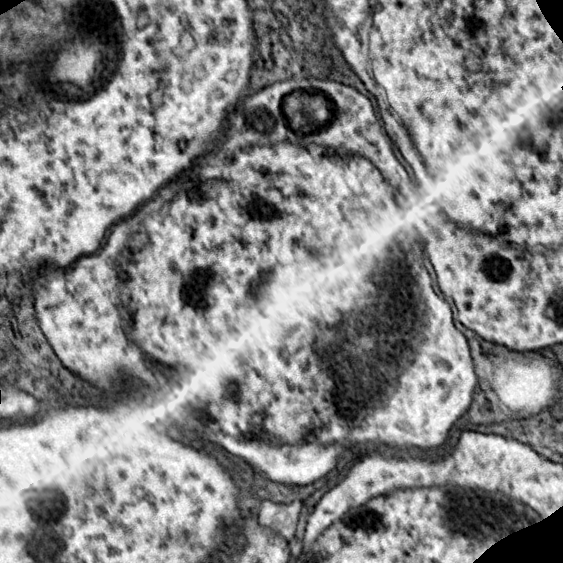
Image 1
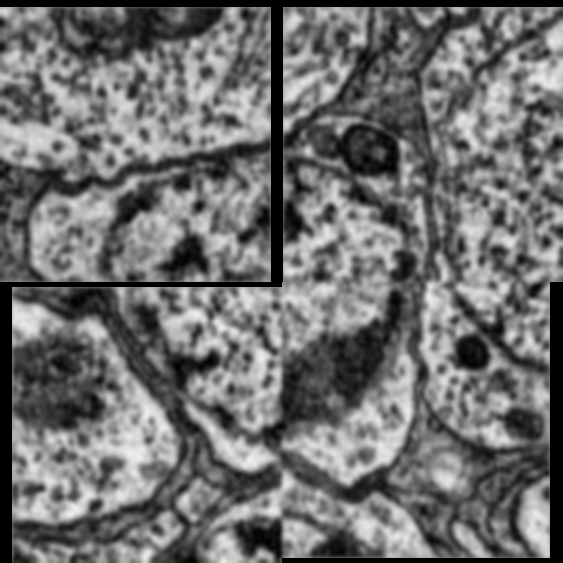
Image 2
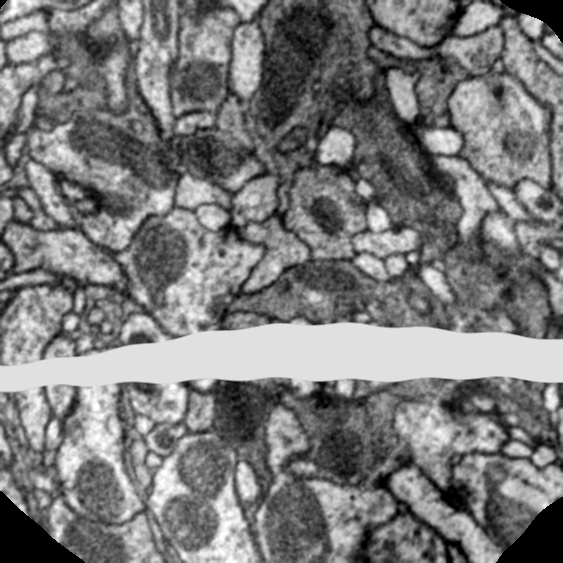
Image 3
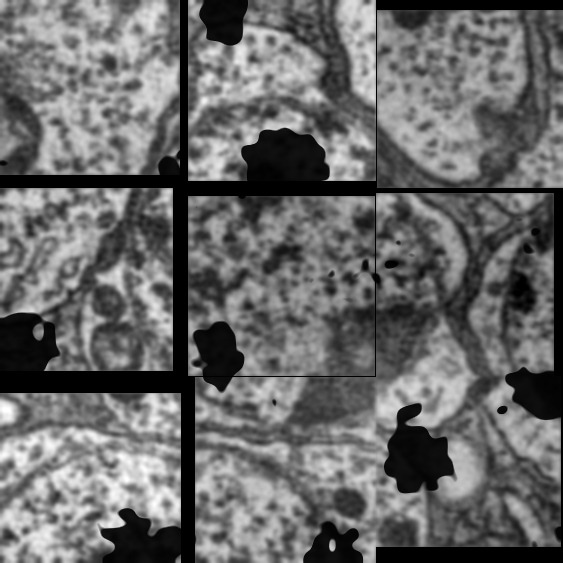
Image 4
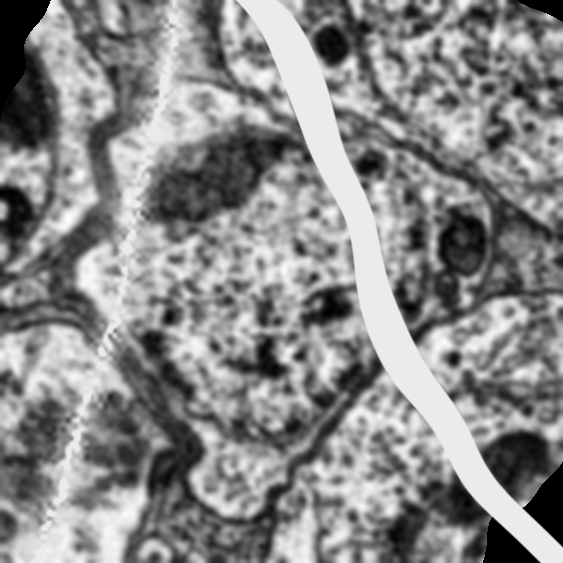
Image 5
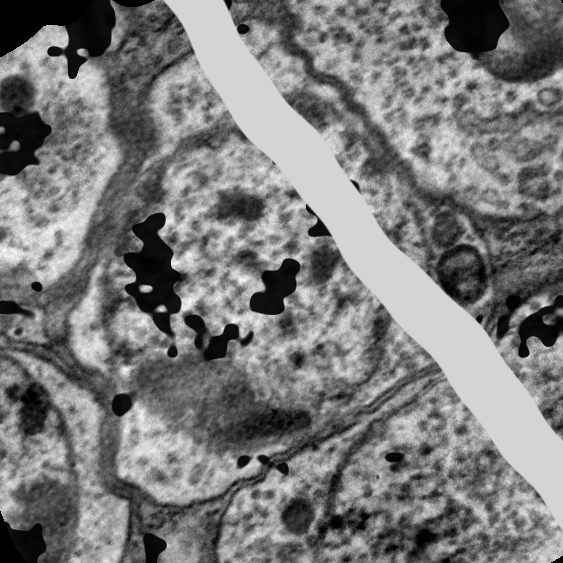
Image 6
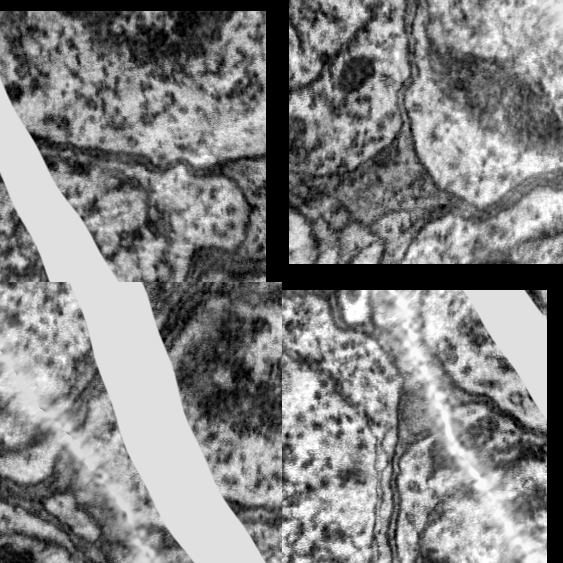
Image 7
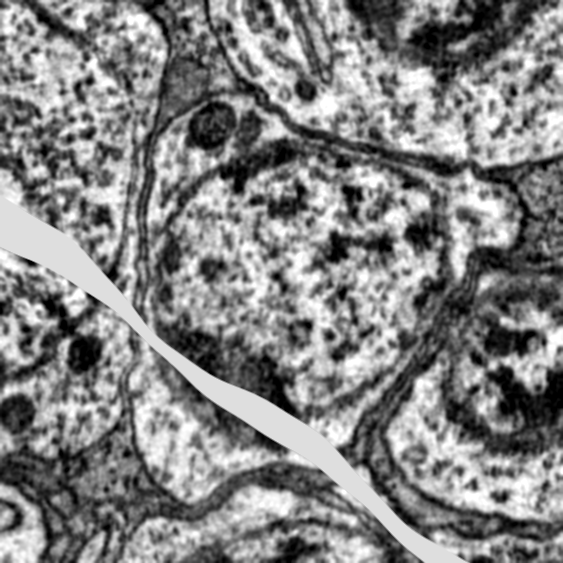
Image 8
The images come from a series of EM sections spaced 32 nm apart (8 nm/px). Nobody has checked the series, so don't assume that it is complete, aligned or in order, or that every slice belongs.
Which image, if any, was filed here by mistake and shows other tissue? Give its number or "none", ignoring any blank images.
3

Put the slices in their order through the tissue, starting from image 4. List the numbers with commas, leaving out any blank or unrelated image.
4, 1, 6, 2, 5, 7, 8

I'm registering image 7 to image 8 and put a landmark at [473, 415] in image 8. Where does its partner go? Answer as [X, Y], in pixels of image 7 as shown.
[208, 401]

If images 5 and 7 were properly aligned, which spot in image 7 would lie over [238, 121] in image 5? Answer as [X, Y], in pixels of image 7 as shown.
[437, 103]

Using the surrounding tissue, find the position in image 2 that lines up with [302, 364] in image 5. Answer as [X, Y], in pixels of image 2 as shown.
[208, 220]

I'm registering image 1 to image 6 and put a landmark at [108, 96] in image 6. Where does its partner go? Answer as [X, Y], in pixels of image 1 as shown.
[76, 407]

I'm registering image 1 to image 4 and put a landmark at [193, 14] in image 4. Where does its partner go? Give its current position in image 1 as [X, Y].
[15, 282]

